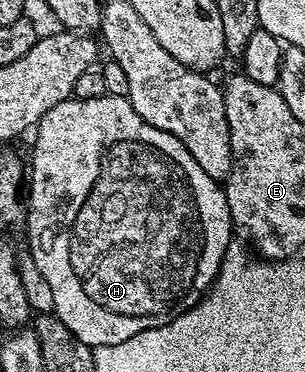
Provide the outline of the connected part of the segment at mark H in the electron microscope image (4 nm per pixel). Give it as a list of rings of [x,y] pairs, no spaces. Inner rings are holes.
[[[109,97],[78,101],[69,99],[58,103],[58,107],[50,107],[39,125],[35,126],[36,146],[32,149],[32,165],[30,161],[30,185],[32,194],[26,197],[26,226],[28,225],[27,252],[34,259],[38,271],[50,283],[54,294],[54,315],[82,343],[93,347],[122,343],[122,339],[130,339],[130,335],[138,335],[138,331],[150,331],[150,327],[162,327],[170,323],[187,309],[199,303],[201,297],[212,288],[222,259],[226,255],[228,245],[234,239],[234,226],[230,207],[226,203],[226,195],[221,182],[210,179],[198,163],[194,163],[194,155],[186,151],[186,147],[174,135],[146,123],[138,111],[129,103],[127,97]]]

